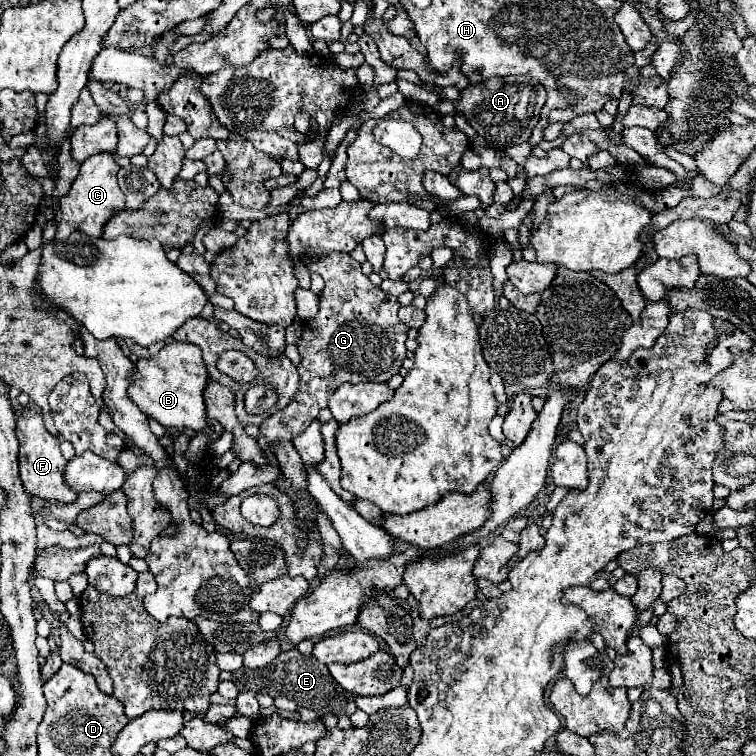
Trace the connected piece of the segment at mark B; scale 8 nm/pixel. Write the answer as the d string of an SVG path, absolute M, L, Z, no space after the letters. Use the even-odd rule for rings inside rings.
M168 342L156 356L140 358L136 362L136 370L130 374L128 396L134 404L162 426L168 428L192 428L202 430L206 426L206 410L202 390L208 380L208 370L202 360L200 348L186 342Z

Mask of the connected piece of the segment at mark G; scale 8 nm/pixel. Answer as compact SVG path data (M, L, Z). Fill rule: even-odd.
M330 252L326 256L304 256L302 262L306 264L306 268L310 272L316 272L324 278L324 290L318 294L318 298L320 298L318 314L304 322L304 332L296 344L300 358L302 358L302 362L296 366L300 372L300 388L298 388L294 400L284 410L278 410L276 414L272 414L260 426L260 432L266 440L258 440L258 444L266 456L266 466L256 466L254 462L244 462L228 480L224 480L218 486L218 490L226 496L236 496L242 490L248 490L248 488L254 488L254 486L260 486L266 482L274 482L276 476L280 476L280 466L278 466L278 460L270 446L278 444L278 442L290 442L292 438L300 436L304 432L304 428L318 416L318 412L322 408L326 408L326 400L334 392L334 388L338 388L344 382L350 382L350 384L388 382L394 374L398 374L402 360L406 358L406 334L410 328L398 318L400 304L394 296L382 292L382 288L374 286L368 280L368 276L362 274L360 262L356 262L346 252Z

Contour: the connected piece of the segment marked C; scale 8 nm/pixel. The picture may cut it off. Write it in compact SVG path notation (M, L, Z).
M100 152L86 158L80 166L78 178L72 182L70 192L60 200L60 222L58 222L58 234L56 240L66 240L74 230L80 230L88 236L100 236L106 220L110 220L112 214L124 210L124 194L118 186L116 174L120 166L114 160L114 154Z

